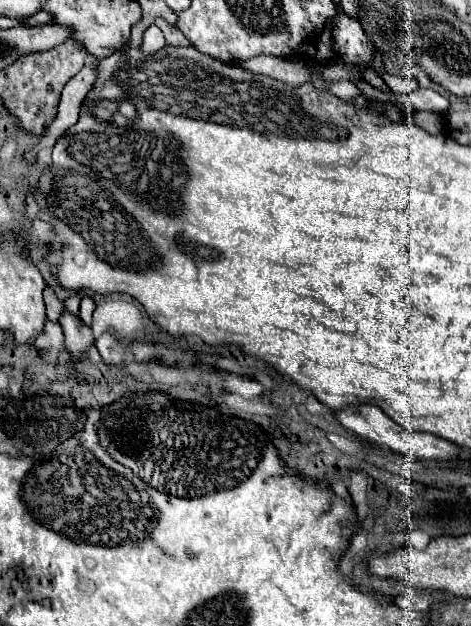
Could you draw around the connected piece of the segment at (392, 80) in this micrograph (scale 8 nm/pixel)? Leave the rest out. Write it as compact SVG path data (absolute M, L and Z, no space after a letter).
M385 71L381 77L391 87L391 91L393 93L399 93L399 95L411 93L411 91L415 91L419 87L419 83L417 83L415 77L407 77L407 75L405 77L399 77L399 75L391 75L389 71Z

